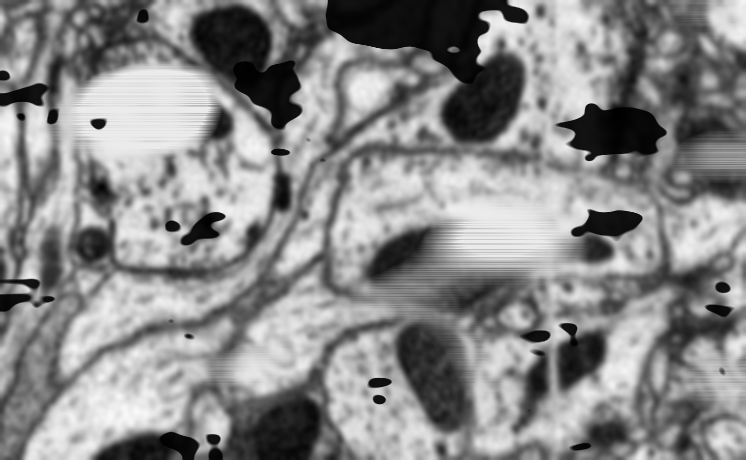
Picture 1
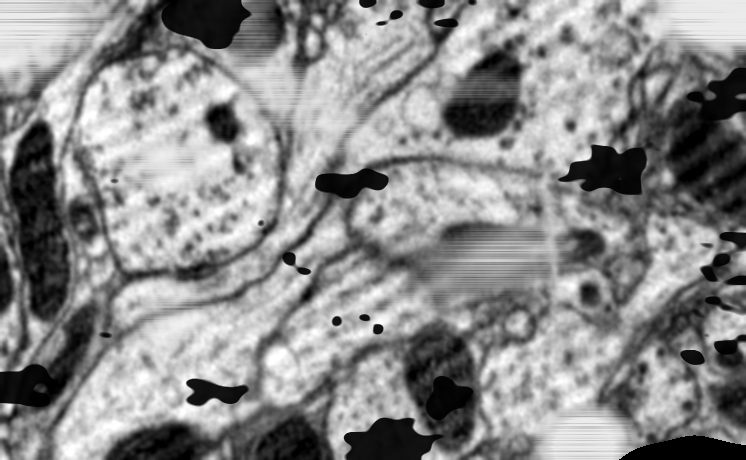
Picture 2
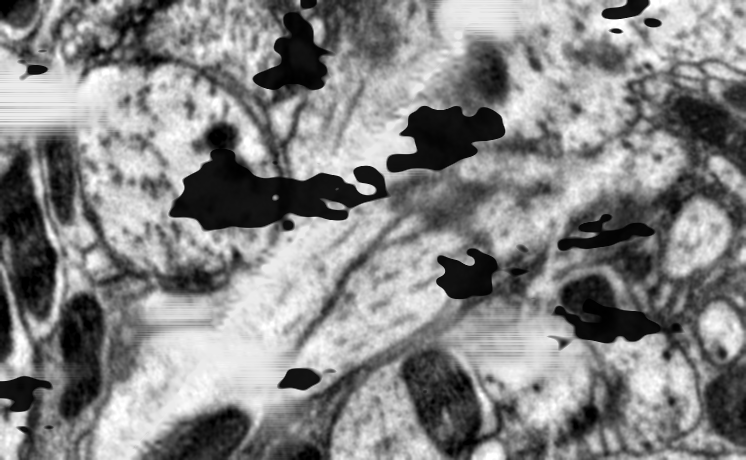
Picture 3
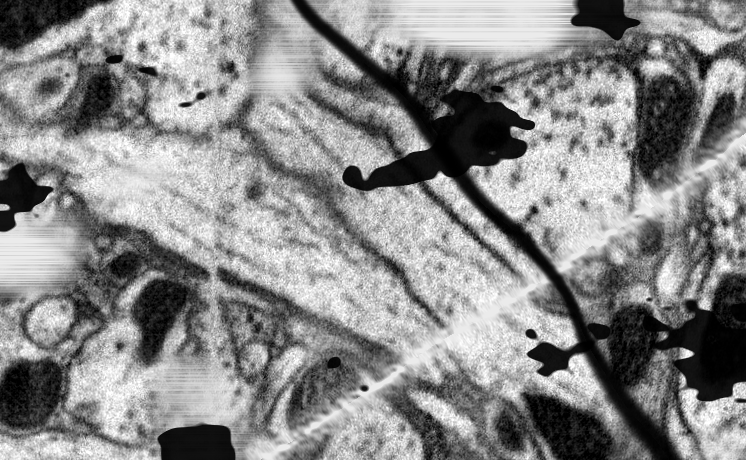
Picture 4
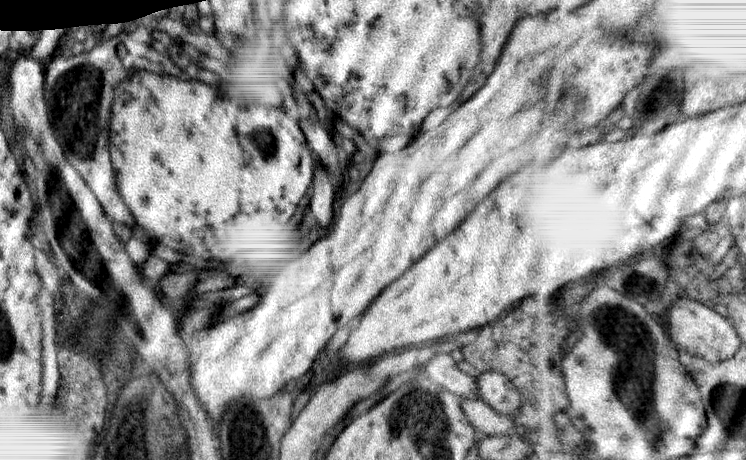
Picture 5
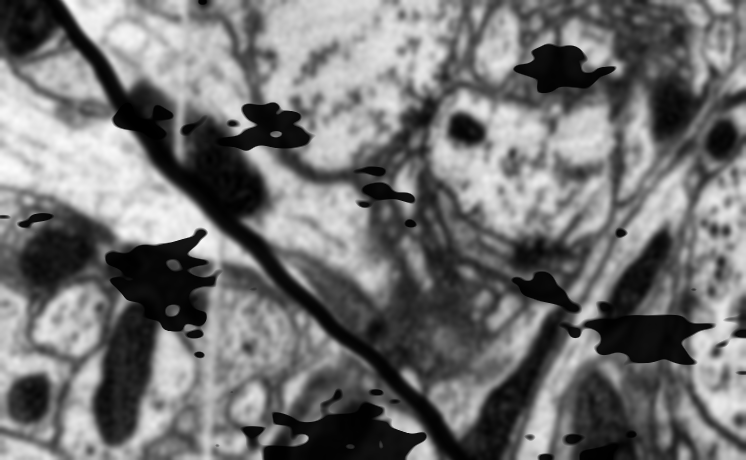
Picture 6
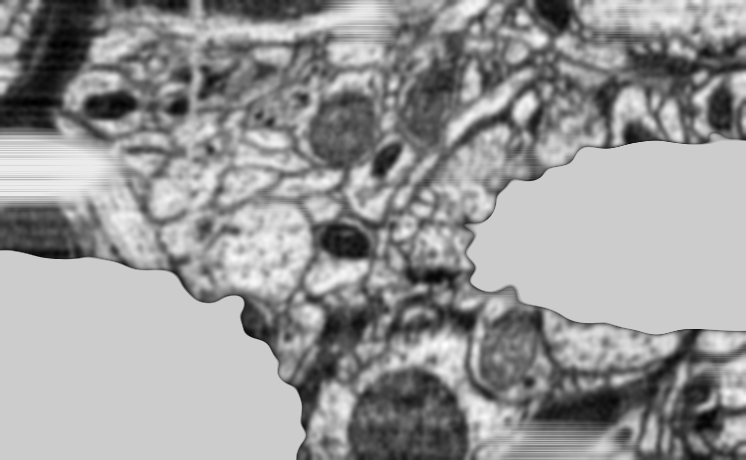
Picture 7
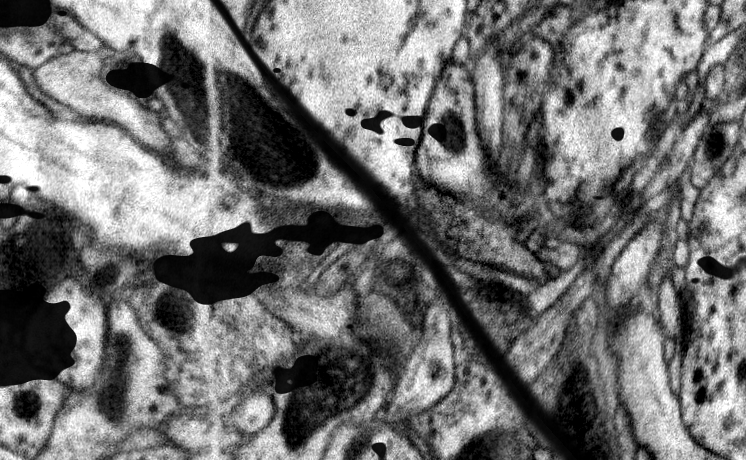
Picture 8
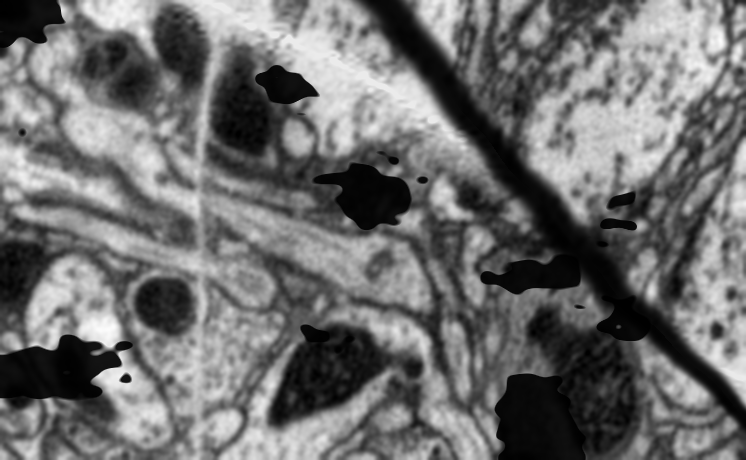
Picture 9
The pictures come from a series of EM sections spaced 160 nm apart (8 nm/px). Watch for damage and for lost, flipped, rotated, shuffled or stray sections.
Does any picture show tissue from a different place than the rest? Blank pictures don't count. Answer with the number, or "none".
7

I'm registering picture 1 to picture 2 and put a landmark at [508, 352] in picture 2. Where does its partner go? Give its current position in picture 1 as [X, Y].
[504, 355]

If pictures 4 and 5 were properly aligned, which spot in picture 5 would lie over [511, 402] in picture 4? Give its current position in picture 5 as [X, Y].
[247, 420]

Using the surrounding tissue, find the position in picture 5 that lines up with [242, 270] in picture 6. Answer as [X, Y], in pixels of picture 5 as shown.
[515, 297]

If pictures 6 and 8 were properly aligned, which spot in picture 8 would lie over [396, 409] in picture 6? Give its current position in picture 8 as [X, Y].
[397, 410]

